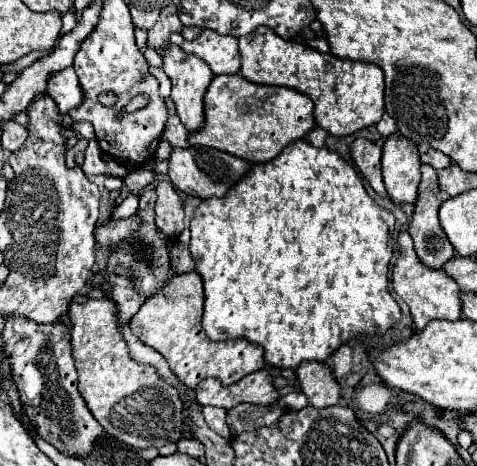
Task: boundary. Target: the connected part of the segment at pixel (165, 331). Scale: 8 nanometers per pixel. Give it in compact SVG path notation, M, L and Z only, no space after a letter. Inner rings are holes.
M188 272L188 274L180 274L174 276L156 296L148 298L138 314L130 320L130 328L132 332L146 344L152 346L154 350L158 350L170 364L172 372L188 386L188 388L196 388L198 382L202 382L204 378L218 378L224 386L230 386L234 382L238 382L240 378L244 378L246 374L252 374L256 370L264 368L264 350L258 344L248 342L246 338L236 338L236 340L224 340L224 342L212 342L202 326L202 308L204 308L204 282L198 276L198 272Z

